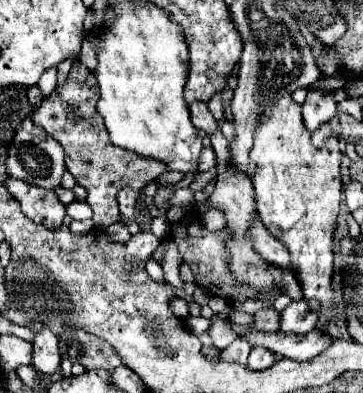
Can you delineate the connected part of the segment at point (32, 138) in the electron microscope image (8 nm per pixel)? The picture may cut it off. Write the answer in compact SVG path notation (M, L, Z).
M31 118L23 120L19 132L15 134L11 148L9 148L9 158L7 158L7 172L11 178L35 184L45 190L55 190L61 184L61 176L65 172L65 162L63 162L63 148L61 144L49 136L41 126L33 124Z

